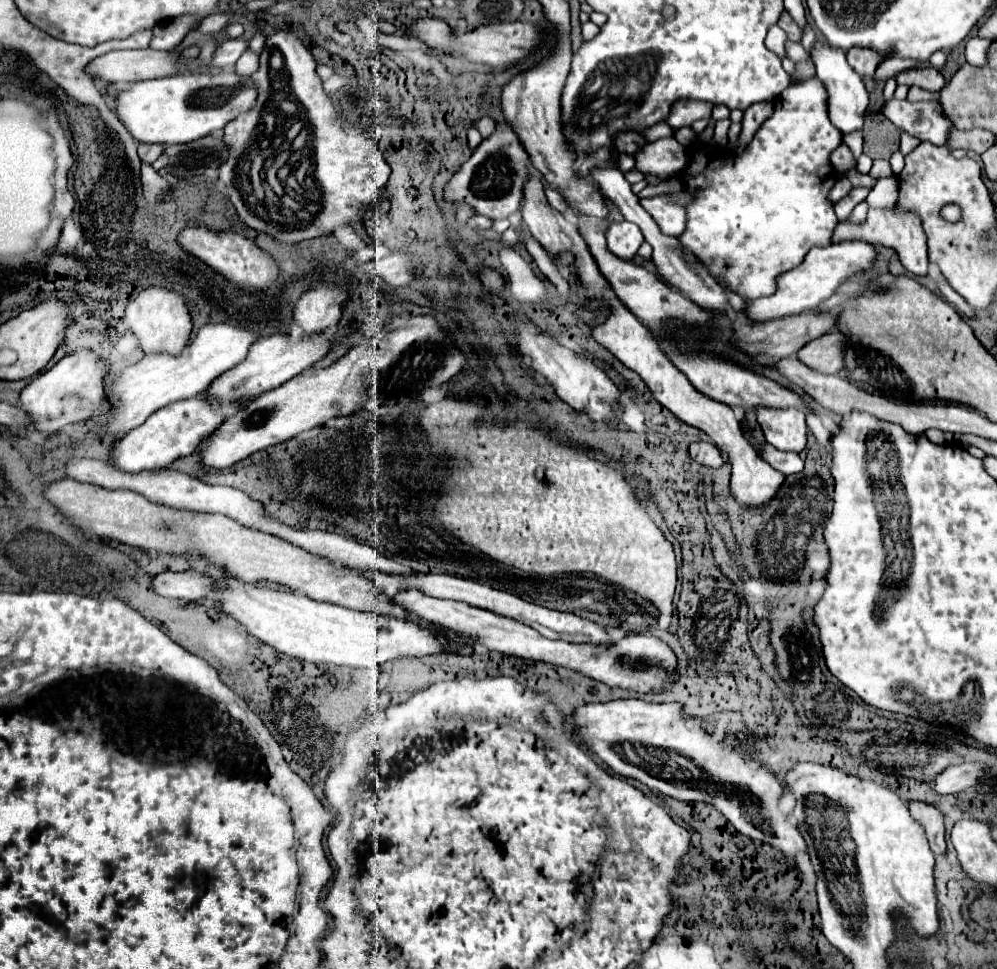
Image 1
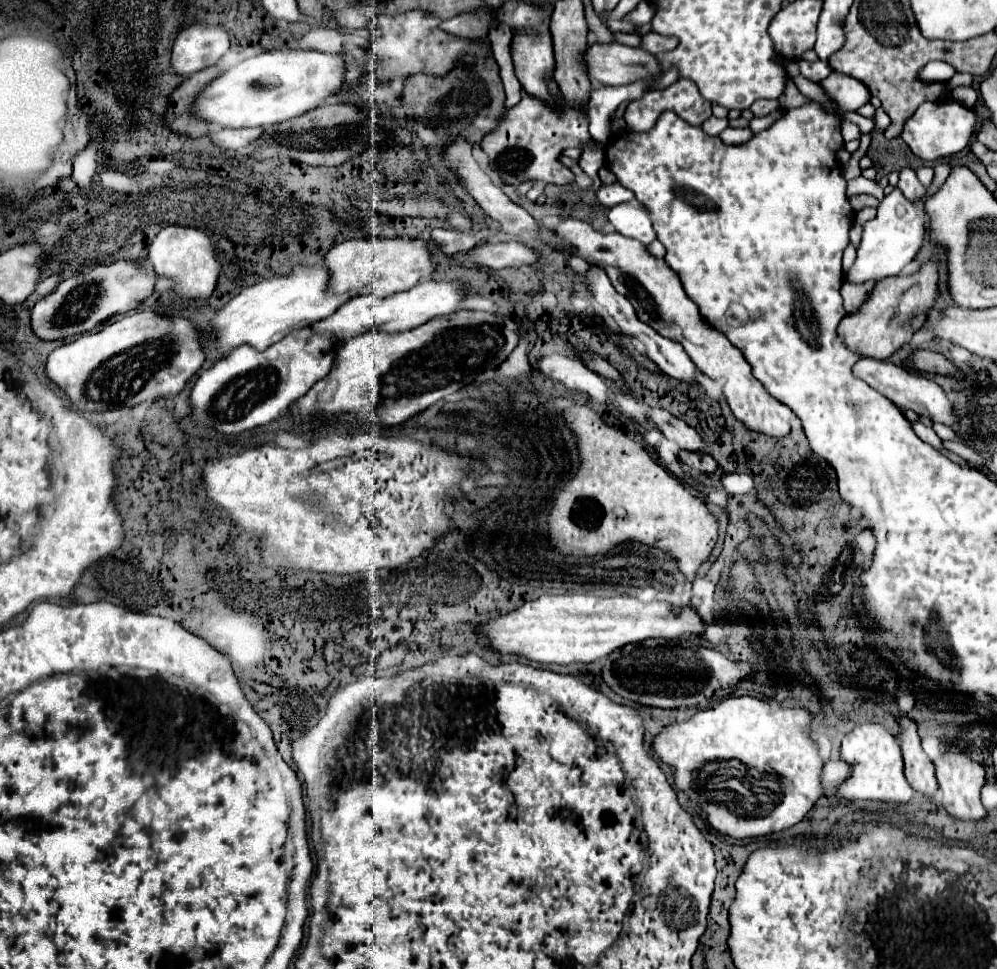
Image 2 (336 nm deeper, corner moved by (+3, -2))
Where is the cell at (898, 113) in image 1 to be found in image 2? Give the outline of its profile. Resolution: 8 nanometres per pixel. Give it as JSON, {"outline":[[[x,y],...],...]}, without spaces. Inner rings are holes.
{"outline":[[[955,99],[925,101],[919,105],[915,115],[907,121],[901,137],[919,159],[937,161],[937,159],[943,159],[943,157],[963,151],[971,143],[971,139],[977,131],[975,125],[977,125],[975,113],[967,107],[963,107],[961,103],[957,103]]]}

